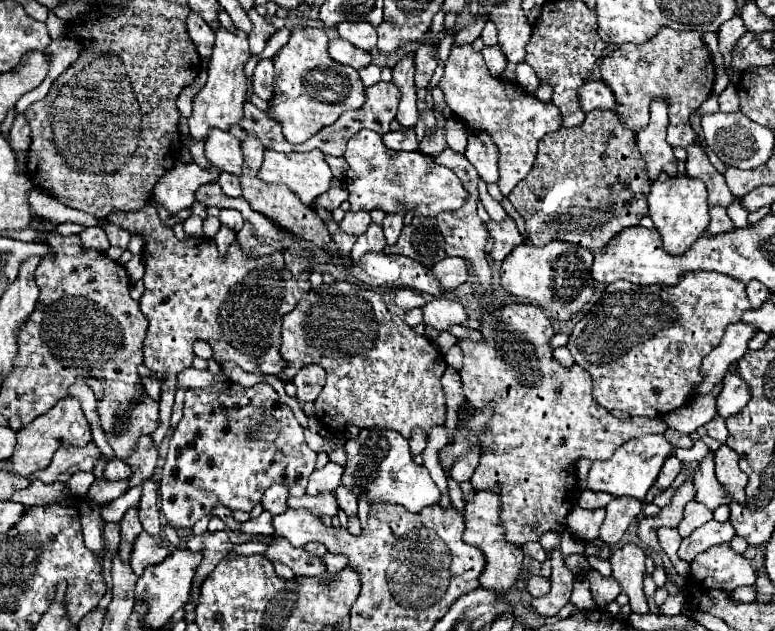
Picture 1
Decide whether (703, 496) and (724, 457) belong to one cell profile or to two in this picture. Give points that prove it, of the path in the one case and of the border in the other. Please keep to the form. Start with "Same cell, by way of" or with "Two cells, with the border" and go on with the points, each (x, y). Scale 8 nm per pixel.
Two cells, with the border (714, 453), (714, 470), (717, 481), (719, 481), (720, 486), (723, 486), (726, 496), (731, 496), (734, 500)

